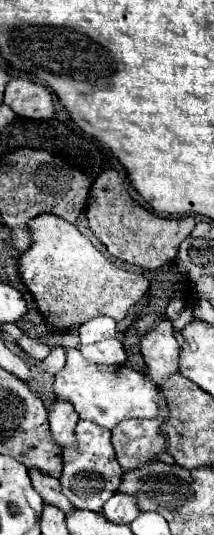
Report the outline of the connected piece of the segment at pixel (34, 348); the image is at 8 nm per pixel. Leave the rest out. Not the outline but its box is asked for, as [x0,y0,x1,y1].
[16,337,50,361]

